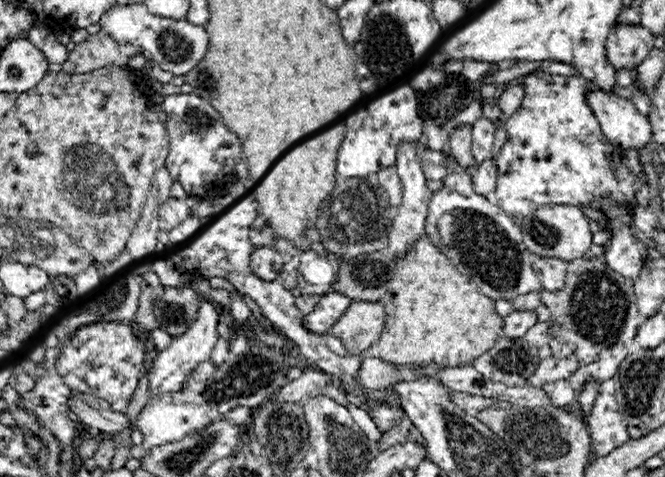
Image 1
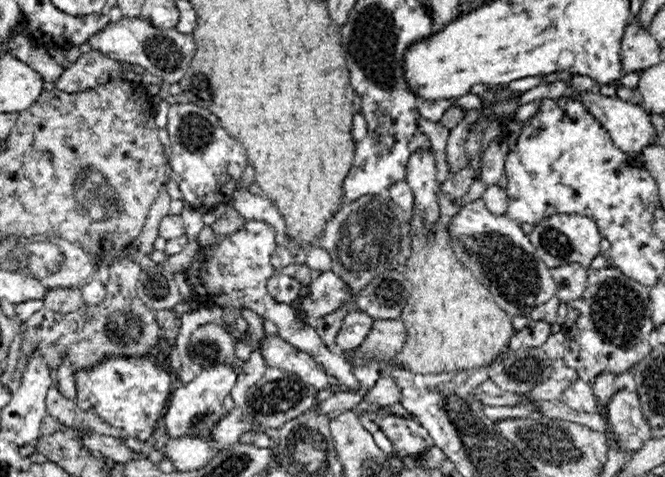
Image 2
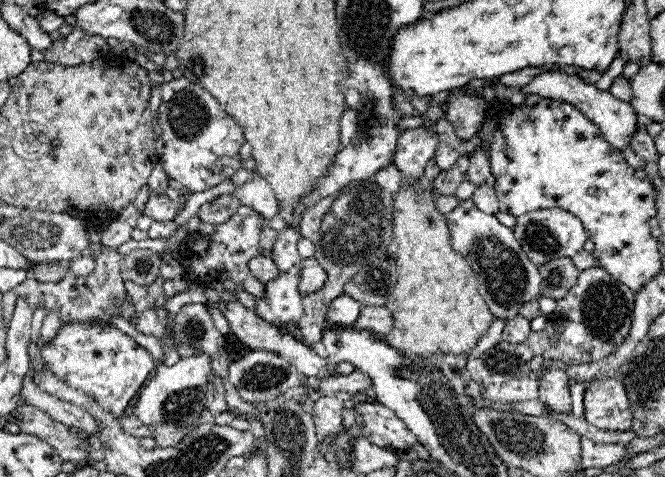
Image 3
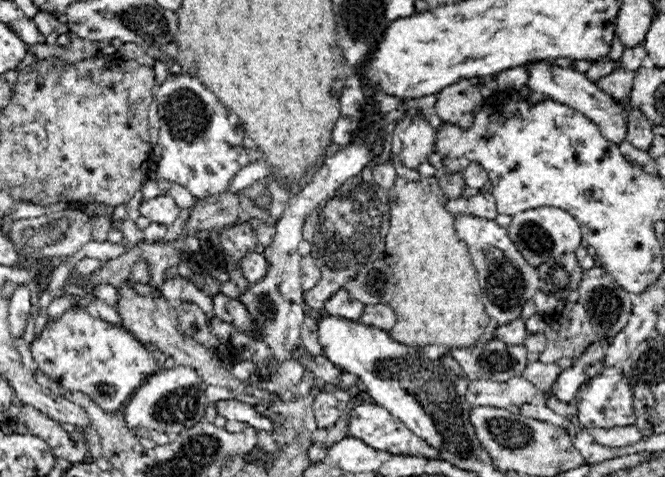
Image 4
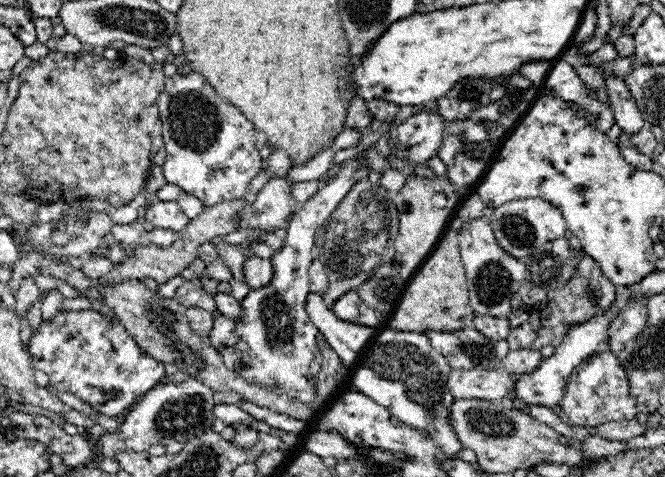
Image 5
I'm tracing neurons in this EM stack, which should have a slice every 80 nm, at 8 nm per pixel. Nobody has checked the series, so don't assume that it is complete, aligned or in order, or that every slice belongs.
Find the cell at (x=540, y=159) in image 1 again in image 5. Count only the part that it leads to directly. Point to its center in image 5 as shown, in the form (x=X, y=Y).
(x=521, y=148)

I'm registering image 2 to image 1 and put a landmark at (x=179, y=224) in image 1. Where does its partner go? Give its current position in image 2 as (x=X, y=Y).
(x=181, y=233)

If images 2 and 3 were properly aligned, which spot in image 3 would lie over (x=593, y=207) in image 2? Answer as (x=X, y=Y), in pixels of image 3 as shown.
(x=584, y=205)

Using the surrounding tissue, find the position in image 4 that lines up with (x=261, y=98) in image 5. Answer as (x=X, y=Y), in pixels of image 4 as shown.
(x=252, y=92)

